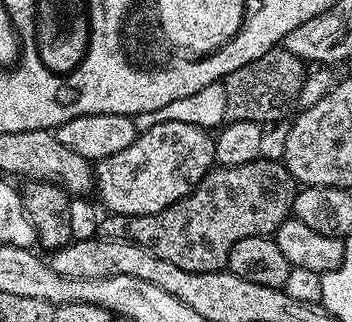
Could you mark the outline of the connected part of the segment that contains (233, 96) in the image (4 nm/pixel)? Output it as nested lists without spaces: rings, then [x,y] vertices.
[[[283,47],[267,51],[267,55],[247,63],[247,67],[239,67],[239,71],[231,71],[223,82],[227,95],[226,122],[279,120],[293,104],[296,106],[300,102],[306,76],[306,62]]]

